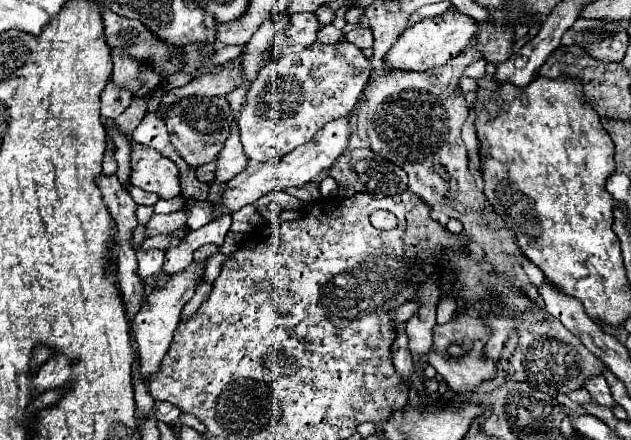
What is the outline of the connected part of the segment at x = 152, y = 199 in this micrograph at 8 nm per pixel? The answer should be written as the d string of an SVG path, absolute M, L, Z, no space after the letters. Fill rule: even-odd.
M130 186L128 188L128 192L130 192L130 196L138 202L138 204L142 204L142 206L154 206L156 202L158 202L158 194L152 194L152 192L144 192L144 190L140 190L140 188L136 188L136 186Z

